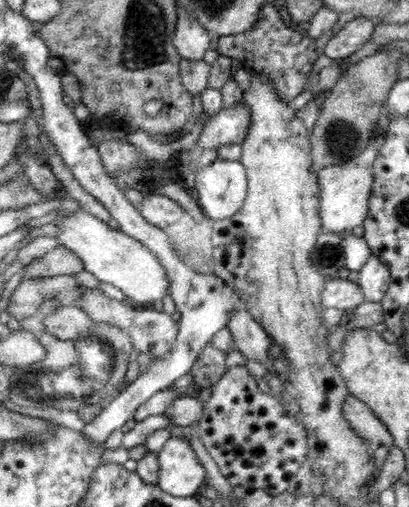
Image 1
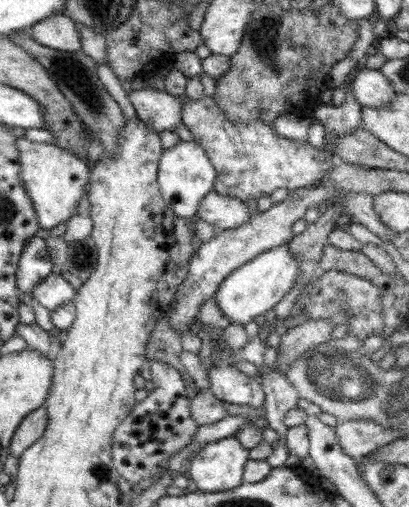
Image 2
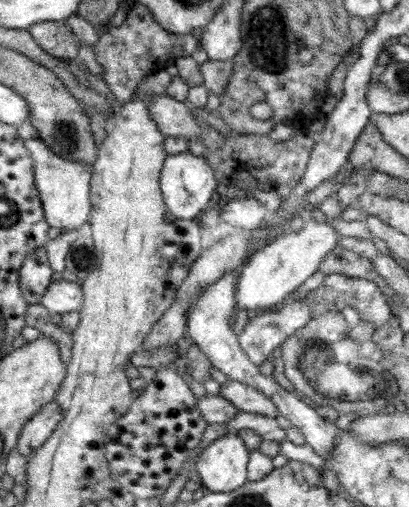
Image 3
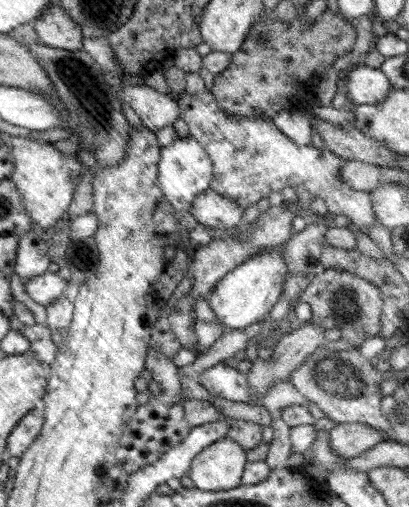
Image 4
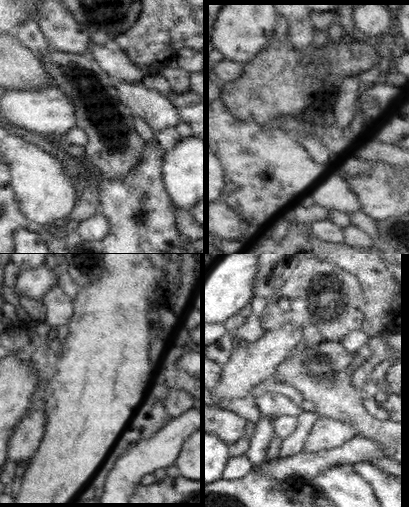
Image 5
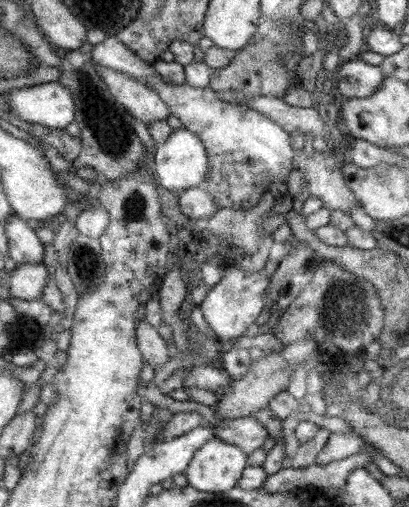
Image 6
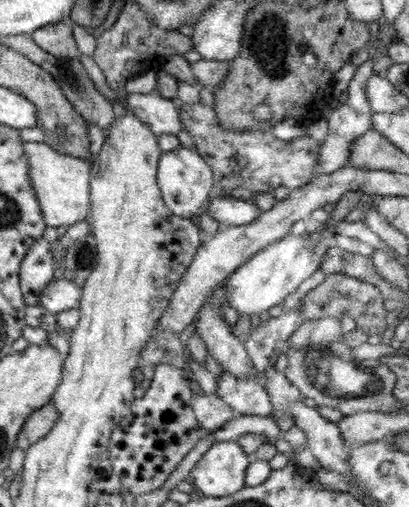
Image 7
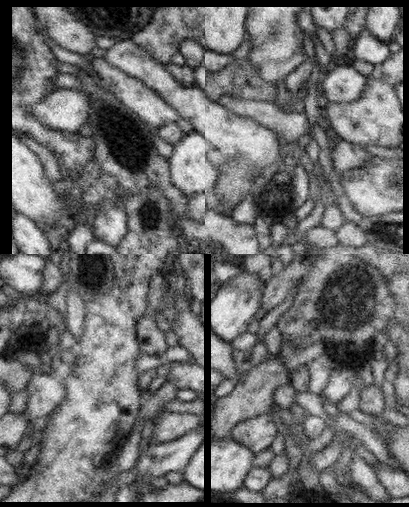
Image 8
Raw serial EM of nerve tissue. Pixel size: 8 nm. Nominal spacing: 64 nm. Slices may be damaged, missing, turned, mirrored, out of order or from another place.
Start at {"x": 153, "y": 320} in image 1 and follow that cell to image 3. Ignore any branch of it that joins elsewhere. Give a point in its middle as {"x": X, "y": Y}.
{"x": 264, "y": 334}

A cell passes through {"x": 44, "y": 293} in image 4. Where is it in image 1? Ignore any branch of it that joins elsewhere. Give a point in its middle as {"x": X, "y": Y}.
{"x": 343, "y": 295}

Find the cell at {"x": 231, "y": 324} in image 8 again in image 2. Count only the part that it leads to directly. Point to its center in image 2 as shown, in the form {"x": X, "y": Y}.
{"x": 252, "y": 290}

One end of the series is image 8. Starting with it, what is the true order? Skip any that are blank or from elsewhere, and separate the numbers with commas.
8, 6, 5, 4, 2, 7, 3, 1

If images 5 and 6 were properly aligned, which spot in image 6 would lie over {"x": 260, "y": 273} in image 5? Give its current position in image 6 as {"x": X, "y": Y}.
{"x": 279, "y": 282}

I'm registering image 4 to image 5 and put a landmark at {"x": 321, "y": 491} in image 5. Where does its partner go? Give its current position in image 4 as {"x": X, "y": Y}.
{"x": 337, "y": 498}

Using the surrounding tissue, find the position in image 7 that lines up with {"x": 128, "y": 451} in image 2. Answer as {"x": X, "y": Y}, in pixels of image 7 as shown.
{"x": 128, "y": 452}

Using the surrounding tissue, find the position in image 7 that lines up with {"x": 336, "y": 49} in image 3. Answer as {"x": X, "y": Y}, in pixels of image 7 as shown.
{"x": 340, "y": 52}

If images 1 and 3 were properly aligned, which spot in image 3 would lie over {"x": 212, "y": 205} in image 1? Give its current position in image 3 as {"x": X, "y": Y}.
{"x": 198, "y": 203}

